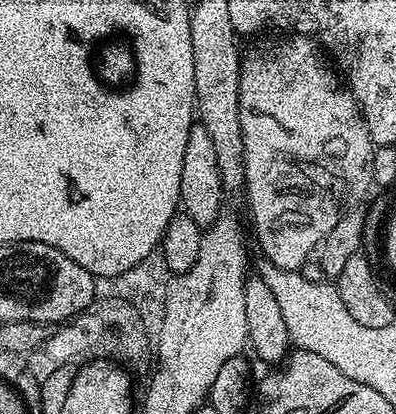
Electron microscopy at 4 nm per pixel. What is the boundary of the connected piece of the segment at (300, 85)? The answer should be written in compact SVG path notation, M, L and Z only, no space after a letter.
M305 35L279 38L283 39L268 47L259 47L248 55L246 52L239 64L239 120L247 182L245 196L251 206L251 219L255 222L255 235L263 250L262 258L282 271L299 271L302 263L316 254L325 233L341 221L343 212L373 187L371 162L375 147L359 112L359 103L333 70L320 44Z

